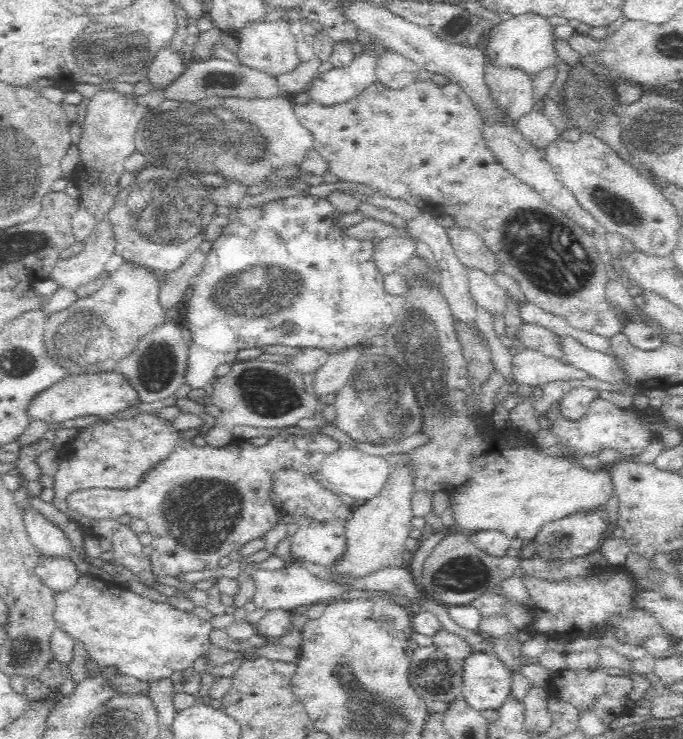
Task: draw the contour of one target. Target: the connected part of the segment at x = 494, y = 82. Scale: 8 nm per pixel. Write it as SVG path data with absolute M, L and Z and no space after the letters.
M488 60L486 68L484 68L484 74L494 98L500 106L503 106L511 114L512 118L518 120L520 116L531 111L533 96L533 74L531 72L519 66L494 64Z

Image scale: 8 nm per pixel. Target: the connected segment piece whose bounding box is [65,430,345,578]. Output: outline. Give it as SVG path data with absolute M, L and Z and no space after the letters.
M330 430L326 432L320 432L316 435L297 437L296 435L285 435L280 434L273 437L268 438L268 442L262 444L262 446L256 446L250 440L248 442L242 442L242 444L229 444L224 448L212 448L207 444L203 447L197 447L194 444L189 443L185 437L181 438L181 442L176 452L174 452L174 456L170 456L170 460L168 462L162 462L160 466L156 466L156 470L154 472L150 472L150 476L144 479L144 482L141 482L141 485L132 491L116 491L114 489L101 489L101 488L91 488L91 489L82 489L71 492L68 495L68 498L65 500L68 503L68 506L80 513L84 517L89 517L92 519L96 519L102 521L103 519L117 519L122 516L122 514L127 513L130 514L131 517L139 517L144 519L147 522L147 532L150 532L152 535L152 541L150 547L153 548L151 553L148 553L149 557L152 561L153 571L160 577L164 578L165 576L180 576L180 574L184 574L185 572L202 572L202 570L212 570L213 568L218 566L218 561L222 556L228 556L230 552L233 550L239 549L241 546L246 546L248 542L252 542L252 540L256 540L256 538L264 538L266 532L272 530L274 526L278 526L280 521L282 521L282 513L279 511L279 506L274 503L272 499L272 491L273 491L273 479L274 476L277 475L278 471L293 470L299 474L299 476L304 476L305 478L310 478L315 480L319 478L319 474L321 474L322 466L324 464L324 460L334 452L337 452L338 449L342 448L342 443L345 438L337 431Z

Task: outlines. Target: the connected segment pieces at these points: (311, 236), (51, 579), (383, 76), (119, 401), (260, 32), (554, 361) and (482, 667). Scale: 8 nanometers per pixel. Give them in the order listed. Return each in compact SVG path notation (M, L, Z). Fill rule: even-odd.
M296 195L287 198L278 198L260 204L260 206L246 206L246 208L232 208L228 215L228 225L223 228L219 237L212 242L212 250L207 254L202 270L195 277L192 297L185 304L186 312L184 324L190 330L192 341L188 343L190 362L188 362L187 383L194 389L204 388L208 382L214 381L215 371L226 363L239 362L238 352L244 349L264 348L264 346L283 345L299 350L318 349L337 354L350 347L364 344L367 339L387 332L387 329L396 321L403 309L405 299L386 292L385 276L377 261L377 244L372 238L353 236L349 226L342 226L338 222L340 212L328 198L311 195Z
M46 552L39 553L35 568L37 577L55 592L72 588L82 576L72 561L73 556L68 554L52 556Z
M382 49L375 62L376 79L394 90L420 81L420 70L409 58L385 49Z
M114 368L96 373L72 373L62 382L54 384L32 402L29 413L31 417L43 418L50 423L65 421L94 414L99 417L110 417L119 412L134 410L142 404L142 396L129 377Z
M288 22L254 23L252 26L234 34L239 39L239 51L235 60L240 64L260 72L278 76L301 67L303 60L297 51L297 39L290 33Z
M519 347L513 357L513 377L517 385L544 388L556 381L583 381L590 373L567 364L560 357L546 354L529 347Z
M474 652L464 661L462 698L478 712L498 710L510 697L511 672L494 654Z

